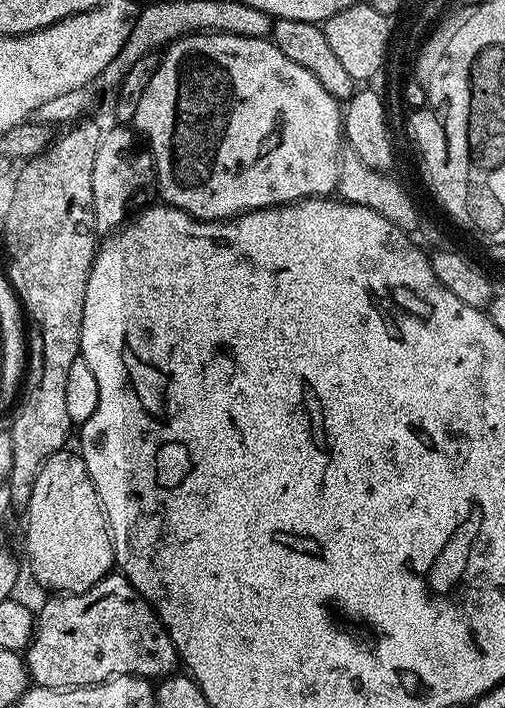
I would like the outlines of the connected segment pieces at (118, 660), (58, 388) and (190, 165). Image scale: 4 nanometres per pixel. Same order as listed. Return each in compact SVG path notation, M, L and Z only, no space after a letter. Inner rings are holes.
M109 574L102 577L97 584L94 586L90 586L90 590L86 590L85 592L73 592L71 594L56 594L53 595L51 598L52 600L48 600L45 602L44 605L41 606L40 612L38 608L38 615L35 617L34 620L34 631L32 634L32 642L28 645L26 649L26 663L28 666L28 674L33 685L39 686L41 688L85 688L88 684L102 684L105 680L113 680L116 676L143 676L145 678L153 678L152 676L156 676L155 678L163 678L169 674L175 673L178 668L178 657L176 655L176 647L174 646L174 642L170 638L170 634L164 628L164 624L162 621L156 617L155 610L150 607L150 605L143 600L142 597L138 594L138 590L134 590L134 586L130 583L127 578L123 576L123 574Z
M46 366L40 390L36 390L36 412L22 412L22 436L8 436L12 461L6 477L13 505L20 510L27 509L38 470L42 470L44 460L50 454L61 451L68 440L68 431L74 428L70 414L66 414L66 377L64 368Z
M198 32L173 40L160 56L160 65L154 70L149 85L138 102L134 128L139 135L152 139L152 143L146 148L151 153L152 161L160 164L156 184L159 199L174 208L182 209L195 220L226 221L239 216L241 212L250 212L253 208L274 208L277 204L293 204L295 200L328 198L336 192L342 155L341 105L326 90L326 86L322 86L322 82L318 82L318 78L310 74L310 70L298 66L298 62L290 62L290 58L286 58L286 54L282 54L282 50L278 50L271 39L263 36Z

